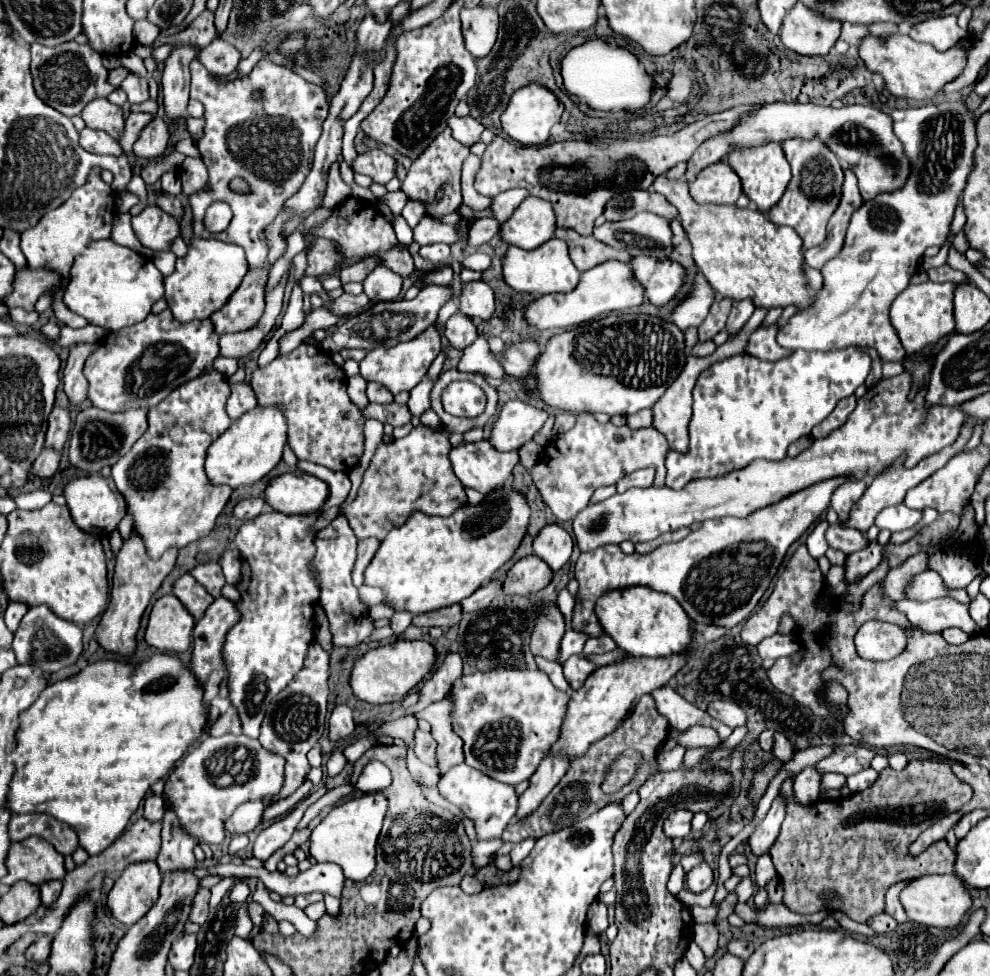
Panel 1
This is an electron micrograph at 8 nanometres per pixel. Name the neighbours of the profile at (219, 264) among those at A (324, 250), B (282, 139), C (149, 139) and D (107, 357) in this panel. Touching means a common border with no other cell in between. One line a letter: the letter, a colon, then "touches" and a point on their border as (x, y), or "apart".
A: apart
B: touches (229, 243)
C: apart
D: touches (184, 322)

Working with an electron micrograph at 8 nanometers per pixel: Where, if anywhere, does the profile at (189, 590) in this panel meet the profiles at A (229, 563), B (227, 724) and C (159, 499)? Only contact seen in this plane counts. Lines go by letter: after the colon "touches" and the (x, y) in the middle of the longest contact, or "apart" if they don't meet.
A: apart
B: apart
C: apart

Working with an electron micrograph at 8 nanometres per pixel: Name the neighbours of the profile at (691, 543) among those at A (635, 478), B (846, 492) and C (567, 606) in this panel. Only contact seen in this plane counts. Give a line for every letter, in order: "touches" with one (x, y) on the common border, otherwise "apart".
A: apart
B: touches (836, 489)
C: touches (572, 615)

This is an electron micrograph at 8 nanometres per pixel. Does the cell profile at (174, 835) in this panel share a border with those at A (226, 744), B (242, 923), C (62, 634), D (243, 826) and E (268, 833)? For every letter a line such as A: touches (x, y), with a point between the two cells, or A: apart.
A: touches (180, 824)
B: apart
C: apart
D: apart
E: apart

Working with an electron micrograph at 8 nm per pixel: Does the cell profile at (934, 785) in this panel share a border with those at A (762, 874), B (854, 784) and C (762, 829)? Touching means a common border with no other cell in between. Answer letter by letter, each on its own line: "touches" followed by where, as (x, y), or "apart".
A: touches (772, 863)
B: touches (868, 787)
C: touches (782, 821)

